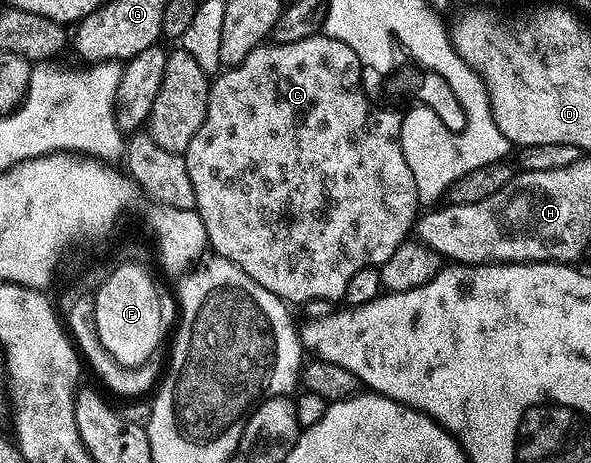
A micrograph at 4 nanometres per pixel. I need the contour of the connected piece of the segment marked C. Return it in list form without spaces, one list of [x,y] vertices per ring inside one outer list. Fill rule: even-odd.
[[[314,35],[301,39],[300,42],[284,45],[258,45],[249,55],[245,55],[240,65],[224,68],[210,82],[207,118],[205,123],[201,123],[197,135],[193,135],[193,143],[189,143],[186,153],[182,154],[189,171],[189,183],[193,183],[195,209],[201,223],[205,223],[208,246],[218,256],[241,267],[241,271],[245,271],[249,279],[265,287],[265,291],[273,291],[273,295],[295,307],[302,307],[305,302],[313,300],[342,302],[353,275],[357,275],[357,271],[362,269],[383,265],[385,259],[389,259],[389,255],[393,255],[393,251],[397,251],[397,247],[408,240],[410,233],[407,232],[410,229],[412,232],[421,213],[417,183],[413,183],[413,171],[409,171],[409,163],[405,163],[405,155],[399,142],[403,118],[391,109],[374,109],[370,99],[363,94],[359,77],[361,78],[361,64],[357,55],[335,38]]]

